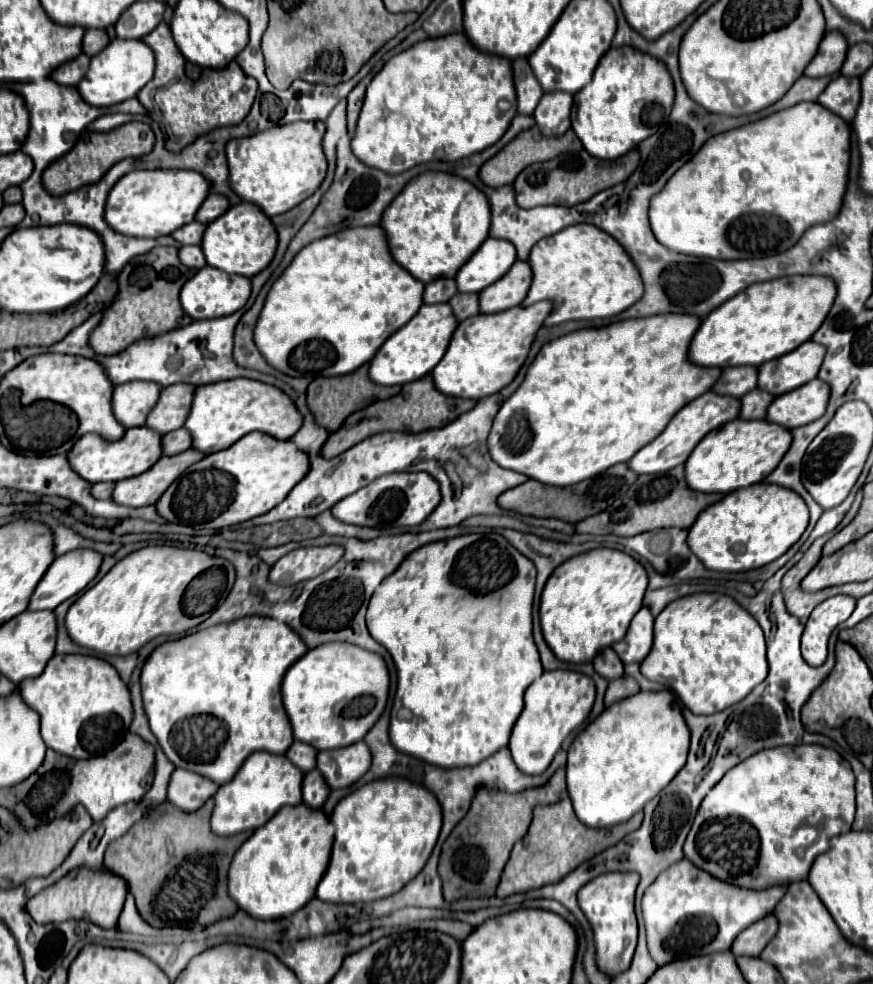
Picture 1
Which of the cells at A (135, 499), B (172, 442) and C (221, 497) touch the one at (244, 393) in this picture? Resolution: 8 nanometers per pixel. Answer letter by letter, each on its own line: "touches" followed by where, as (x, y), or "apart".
A: touches (198, 449)
B: touches (189, 433)
C: touches (247, 434)

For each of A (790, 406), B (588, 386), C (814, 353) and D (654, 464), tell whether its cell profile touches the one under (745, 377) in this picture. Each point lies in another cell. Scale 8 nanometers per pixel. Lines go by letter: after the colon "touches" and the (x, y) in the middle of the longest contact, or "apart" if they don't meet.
A: apart
B: touches (718, 378)
C: touches (757, 377)
D: touches (724, 394)

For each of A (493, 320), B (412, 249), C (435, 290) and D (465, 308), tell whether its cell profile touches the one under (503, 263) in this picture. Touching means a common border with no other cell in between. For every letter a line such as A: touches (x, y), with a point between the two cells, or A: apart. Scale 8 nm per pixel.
A: apart
B: touches (471, 256)
C: touches (456, 284)
D: touches (468, 292)

